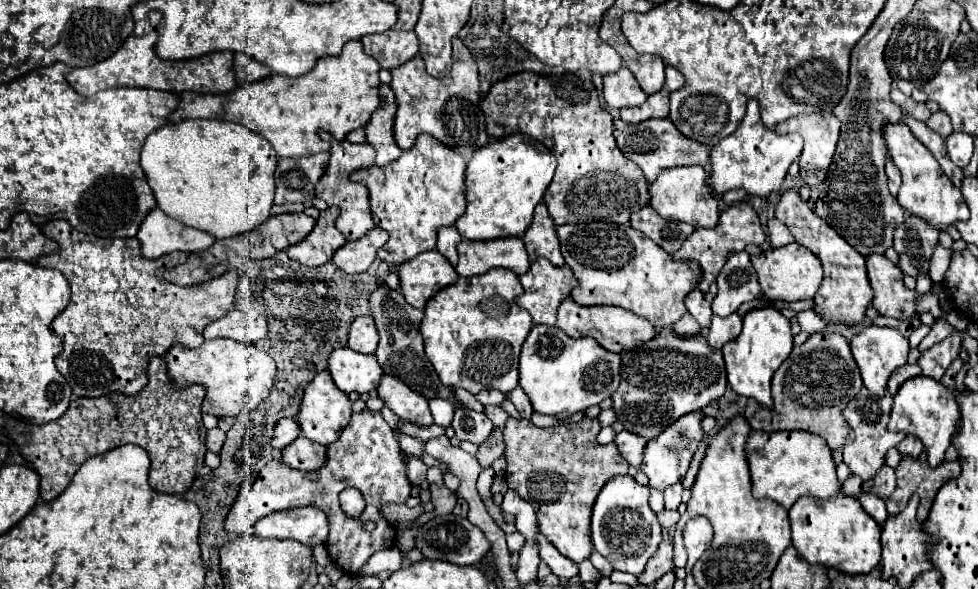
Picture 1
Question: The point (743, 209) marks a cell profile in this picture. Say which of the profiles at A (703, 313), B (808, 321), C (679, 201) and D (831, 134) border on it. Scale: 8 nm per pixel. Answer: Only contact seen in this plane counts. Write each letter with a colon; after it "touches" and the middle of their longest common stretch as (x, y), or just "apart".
A: touches (701, 291)
B: apart
C: touches (715, 225)
D: apart

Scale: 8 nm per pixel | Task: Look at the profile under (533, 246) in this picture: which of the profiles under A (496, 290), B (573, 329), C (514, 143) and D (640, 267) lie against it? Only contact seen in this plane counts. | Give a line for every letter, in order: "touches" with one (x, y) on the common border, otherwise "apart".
A: apart
B: apart
C: touches (532, 218)
D: touches (559, 246)

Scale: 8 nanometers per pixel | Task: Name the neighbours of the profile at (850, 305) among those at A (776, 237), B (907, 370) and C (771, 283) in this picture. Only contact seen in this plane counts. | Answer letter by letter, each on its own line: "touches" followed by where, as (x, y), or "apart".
A: touches (786, 226)
B: apart
C: touches (818, 259)

